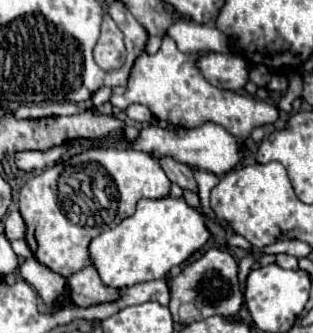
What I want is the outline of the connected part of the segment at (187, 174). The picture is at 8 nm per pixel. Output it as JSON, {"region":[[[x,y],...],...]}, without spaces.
{"region":[[[151,155],[151,157],[163,167],[165,175],[167,175],[173,183],[177,183],[177,185],[183,187],[183,189],[193,189],[193,191],[197,191],[197,183],[195,183],[195,179],[193,179],[193,169],[191,169],[189,165],[179,163],[179,161],[171,159],[171,157],[159,157],[159,155]]]}

